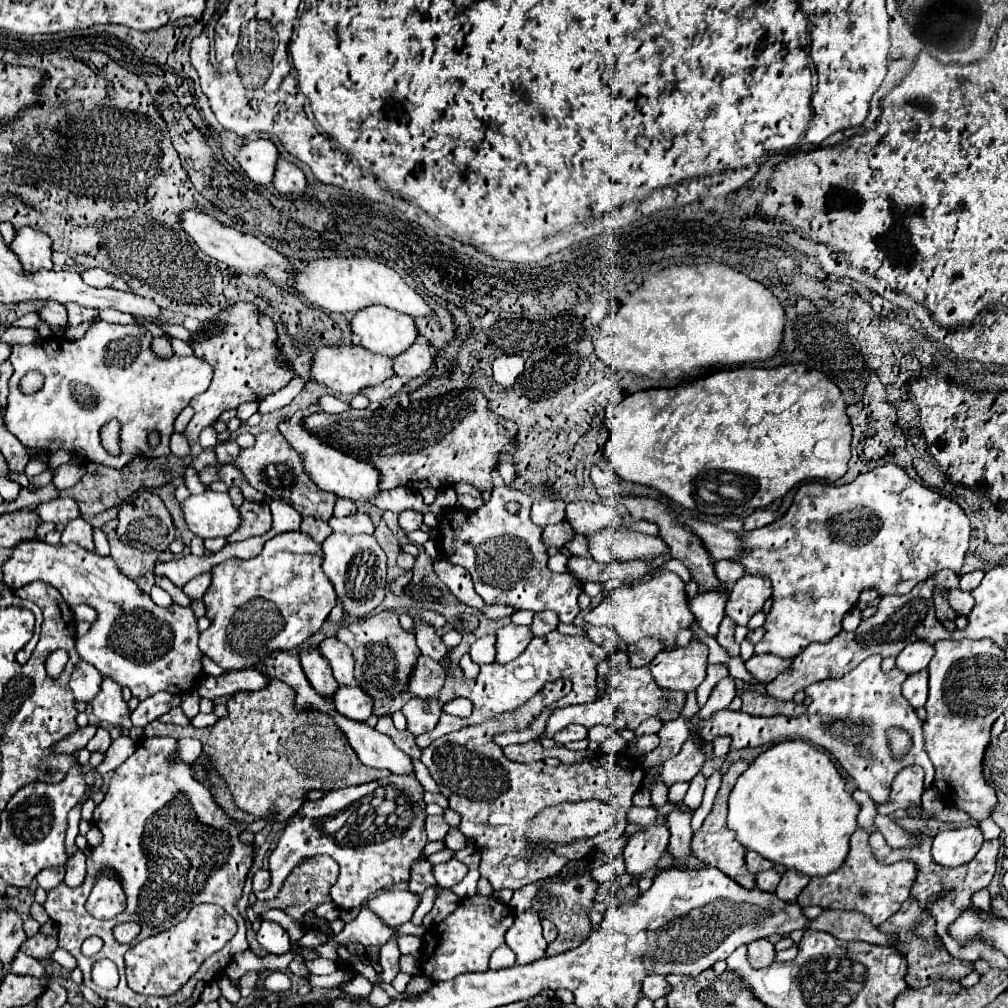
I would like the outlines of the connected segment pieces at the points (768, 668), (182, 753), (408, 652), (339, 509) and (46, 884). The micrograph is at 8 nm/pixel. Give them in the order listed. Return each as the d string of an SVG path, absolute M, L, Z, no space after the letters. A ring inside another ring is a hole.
M754 655L750 661L746 661L746 667L754 677L760 679L760 683L770 683L792 667L792 659L782 659L778 655Z
M184 737L178 741L178 759L182 759L184 763L192 765L192 761L200 757L200 753L202 753L202 743L198 743L198 739Z
M388 611L372 613L366 619L360 619L360 621L338 627L336 637L340 641L344 641L346 645L350 645L350 649L354 651L356 681L366 693L370 693L370 697L392 699L394 695L404 691L404 687L408 685L410 669L414 669L414 659L418 659L420 651L416 647L414 635L404 633L400 629L400 623L398 623L396 615L392 615Z
M338 499L336 507L334 507L334 517L346 517L346 515L352 515L354 511L358 511L354 501L350 501L350 499Z
M62 865L62 867L48 867L46 871L40 871L38 873L38 885L42 887L42 889L46 889L46 891L50 891L50 889L54 889L54 887L58 887L62 881L64 881L64 873L66 873L66 867Z

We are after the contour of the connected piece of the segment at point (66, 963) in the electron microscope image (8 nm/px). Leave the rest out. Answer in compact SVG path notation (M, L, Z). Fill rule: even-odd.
M58 947L50 957L52 957L52 961L54 961L54 963L62 965L62 967L64 967L64 969L68 969L68 971L76 969L76 959L74 959L70 953L66 953L62 947Z

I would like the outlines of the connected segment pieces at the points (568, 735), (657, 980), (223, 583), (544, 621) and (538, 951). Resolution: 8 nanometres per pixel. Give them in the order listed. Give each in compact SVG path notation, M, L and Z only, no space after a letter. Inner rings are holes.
M568 725L568 727L560 729L560 731L554 735L554 741L558 741L560 745L564 745L564 743L568 743L568 741L586 739L586 733L588 733L588 729L582 727L582 725Z
M650 975L644 979L644 985L642 985L642 993L650 999L650 1001L656 1001L660 997L666 997L668 993L672 991L670 983L662 977L662 975Z
M300 531L280 533L266 541L262 553L252 559L228 559L212 569L212 585L204 593L206 617L212 619L212 625L200 633L198 647L200 651L218 663L224 671L250 669L254 663L270 655L270 651L286 651L300 647L310 635L314 635L332 607L336 605L336 593L330 579L322 571L322 545L316 543L310 535Z
M542 611L542 613L534 613L534 623L532 623L532 631L534 635L546 635L550 631L554 631L558 627L558 617L550 611Z
M532 911L516 913L512 927L506 931L506 945L516 953L516 963L526 965L546 957L546 941L542 937L540 917Z

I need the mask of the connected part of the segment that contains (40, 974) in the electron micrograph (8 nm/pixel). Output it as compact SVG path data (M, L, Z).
M18 951L10 963L10 971L16 973L16 975L34 975L38 979L44 979L46 977L46 971L44 967L34 959L34 957L28 957L24 955L22 951Z

